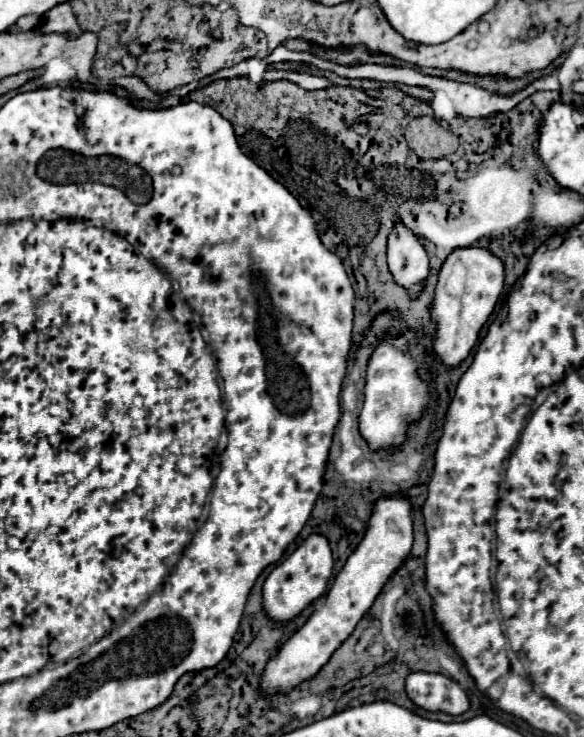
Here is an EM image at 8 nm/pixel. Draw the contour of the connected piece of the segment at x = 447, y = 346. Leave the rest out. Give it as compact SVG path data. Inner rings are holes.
M457 247L445 259L439 271L439 283L433 297L433 319L437 323L435 353L449 367L457 367L477 343L479 331L493 313L493 307L505 285L503 261L485 247Z

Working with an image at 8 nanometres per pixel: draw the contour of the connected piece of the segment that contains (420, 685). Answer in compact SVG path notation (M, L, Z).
M411 673L405 681L409 699L427 711L443 711L449 715L461 715L469 709L469 697L457 681L441 673Z

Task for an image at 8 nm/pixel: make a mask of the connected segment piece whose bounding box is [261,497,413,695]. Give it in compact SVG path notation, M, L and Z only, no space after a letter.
M383 497L377 501L373 515L369 519L369 529L363 541L357 545L353 555L347 559L345 567L335 577L325 603L315 611L309 621L279 647L277 655L267 663L261 689L269 693L287 693L305 679L317 675L317 671L329 661L333 651L351 635L357 621L369 611L375 597L389 581L389 577L405 561L413 545L413 525L411 525L411 503L407 497Z

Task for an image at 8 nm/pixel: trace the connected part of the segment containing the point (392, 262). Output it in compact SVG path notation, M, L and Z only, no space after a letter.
M401 221L389 233L387 263L397 285L415 295L429 275L429 257L417 235Z

